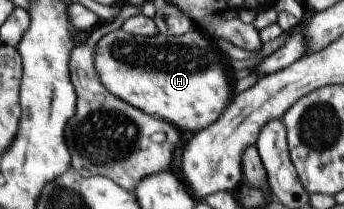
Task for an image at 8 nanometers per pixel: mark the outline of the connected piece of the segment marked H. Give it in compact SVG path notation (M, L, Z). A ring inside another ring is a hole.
M197 25L181 36L167 36L161 33L155 36L133 36L121 28L117 29L99 41L94 61L101 83L112 95L144 113L179 127L181 131L197 133L213 126L236 97L229 58L219 51L215 39Z

